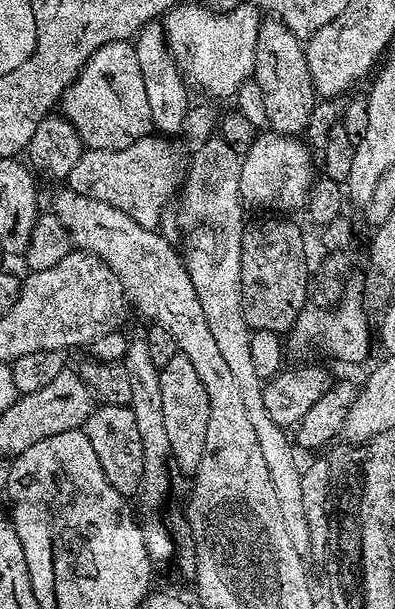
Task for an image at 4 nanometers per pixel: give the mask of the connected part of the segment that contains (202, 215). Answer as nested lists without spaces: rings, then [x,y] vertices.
[[[219,135],[199,142],[195,149],[196,154],[188,165],[188,178],[185,181],[183,178],[182,196],[179,198],[180,221],[189,229],[185,246],[183,245],[184,265],[188,269],[190,283],[194,283],[198,291],[198,303],[202,303],[206,323],[210,323],[216,344],[238,383],[250,424],[261,444],[262,456],[269,468],[274,491],[277,492],[278,507],[281,508],[289,540],[292,541],[294,551],[304,559],[308,557],[308,553],[311,554],[313,548],[306,510],[303,508],[301,466],[296,463],[291,436],[281,425],[274,423],[274,419],[270,419],[270,411],[266,411],[265,382],[258,375],[250,356],[253,330],[249,329],[246,315],[242,311],[242,235],[246,224],[246,205],[241,200],[239,191],[242,157]]]

